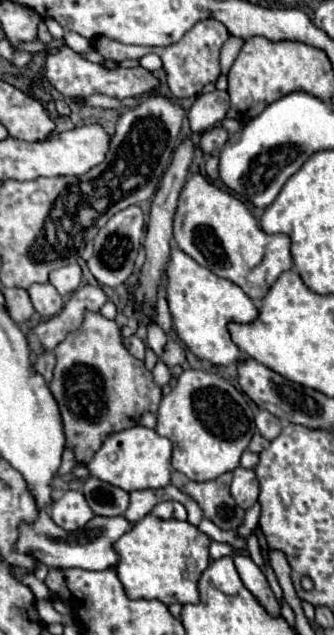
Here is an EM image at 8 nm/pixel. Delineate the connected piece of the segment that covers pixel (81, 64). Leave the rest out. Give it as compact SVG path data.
M62 45L58 49L58 53L48 55L48 59L46 59L46 79L50 81L50 85L56 91L60 91L66 99L72 99L72 101L90 97L94 93L110 95L110 97L116 97L116 99L126 99L126 97L140 99L142 95L158 91L158 87L160 87L158 79L150 71L146 71L142 67L134 67L134 69L114 67L114 69L108 69L104 65L94 65L94 63L86 61L82 55L74 53L66 45Z

